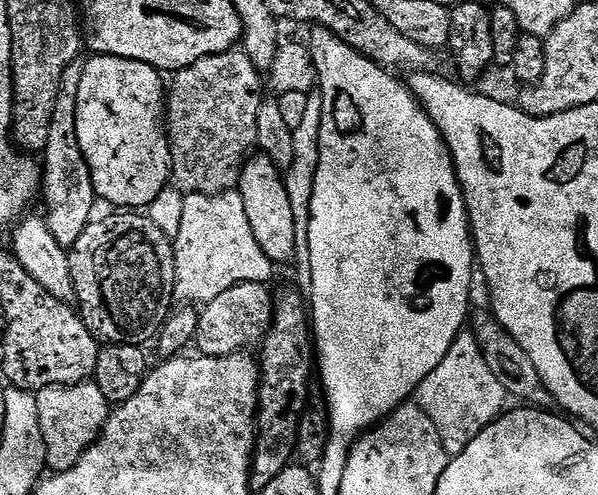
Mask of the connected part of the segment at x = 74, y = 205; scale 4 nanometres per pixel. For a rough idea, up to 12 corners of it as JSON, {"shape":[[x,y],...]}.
{"shape":[[80,73],[63,75],[41,156],[60,247],[88,231],[95,187],[77,140]]}

